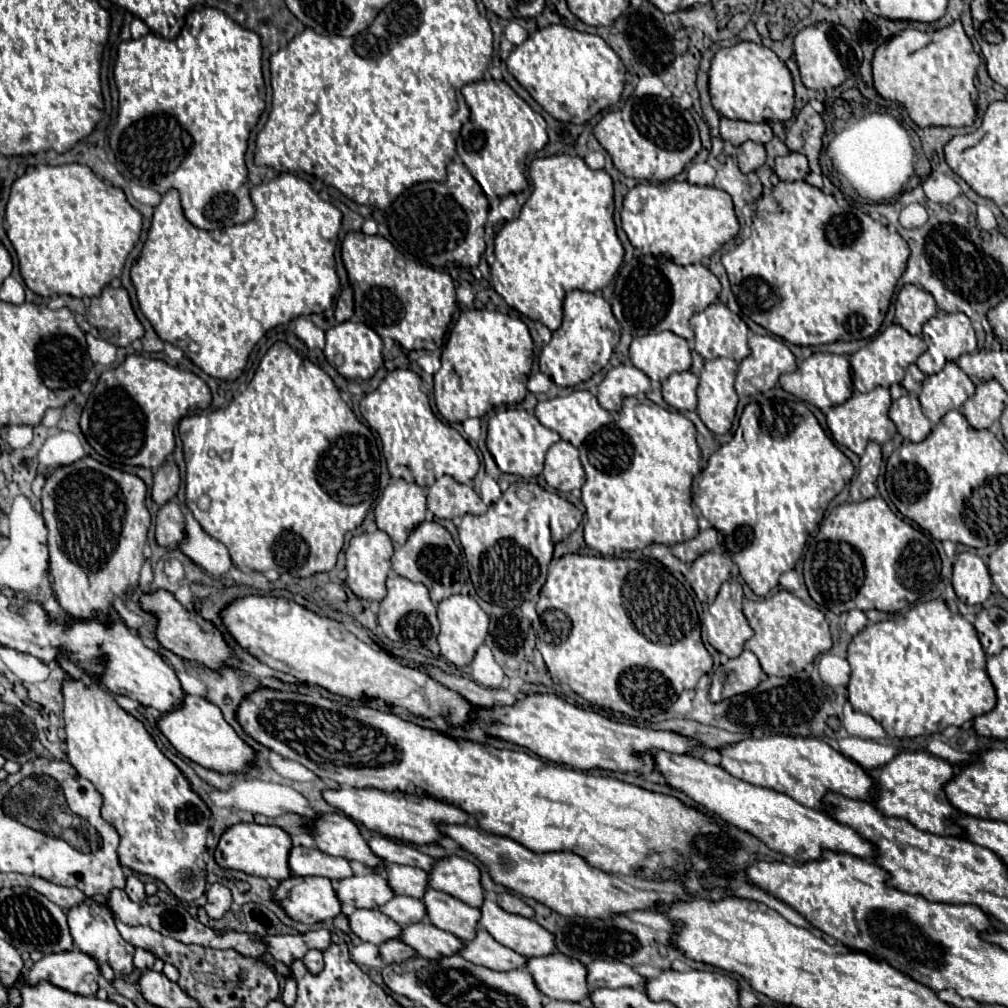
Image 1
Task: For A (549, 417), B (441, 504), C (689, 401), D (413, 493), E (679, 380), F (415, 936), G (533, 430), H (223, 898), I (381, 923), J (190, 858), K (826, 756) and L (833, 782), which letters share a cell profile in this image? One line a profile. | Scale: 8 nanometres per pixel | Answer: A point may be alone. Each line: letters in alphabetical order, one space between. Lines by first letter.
A
B
C E
D
F
G
H
I
J
K L

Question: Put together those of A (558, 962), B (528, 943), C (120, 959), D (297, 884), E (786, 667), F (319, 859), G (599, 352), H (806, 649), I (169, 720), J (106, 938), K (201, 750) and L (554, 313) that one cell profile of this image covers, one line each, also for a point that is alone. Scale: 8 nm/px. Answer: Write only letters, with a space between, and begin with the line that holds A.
A
B
C J
D
E H
F
G
I K
L

